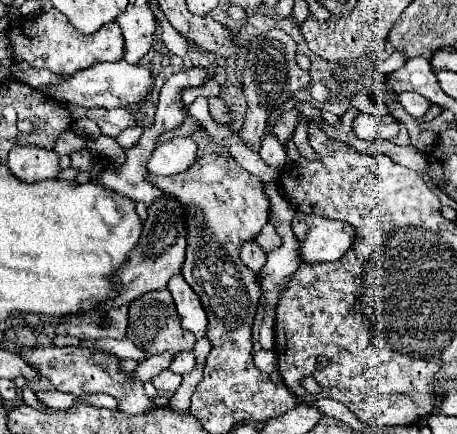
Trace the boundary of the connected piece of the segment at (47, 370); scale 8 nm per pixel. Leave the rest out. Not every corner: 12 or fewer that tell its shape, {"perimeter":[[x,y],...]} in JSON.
{"perimeter":[[80,346],[20,352],[56,390],[104,392],[130,416],[156,404],[116,356]]}

